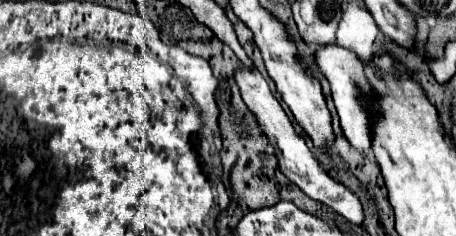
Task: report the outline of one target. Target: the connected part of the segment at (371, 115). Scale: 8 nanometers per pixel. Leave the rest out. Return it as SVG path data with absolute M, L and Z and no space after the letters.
M338 44L318 46L314 52L314 62L330 82L332 98L334 98L334 104L340 116L340 126L344 130L346 140L352 144L354 150L368 156L372 148L372 130L378 120L378 112L376 112L378 98L374 96L374 90L370 88L370 80L364 74L364 62L360 60L360 56L356 56L356 52L342 48Z

